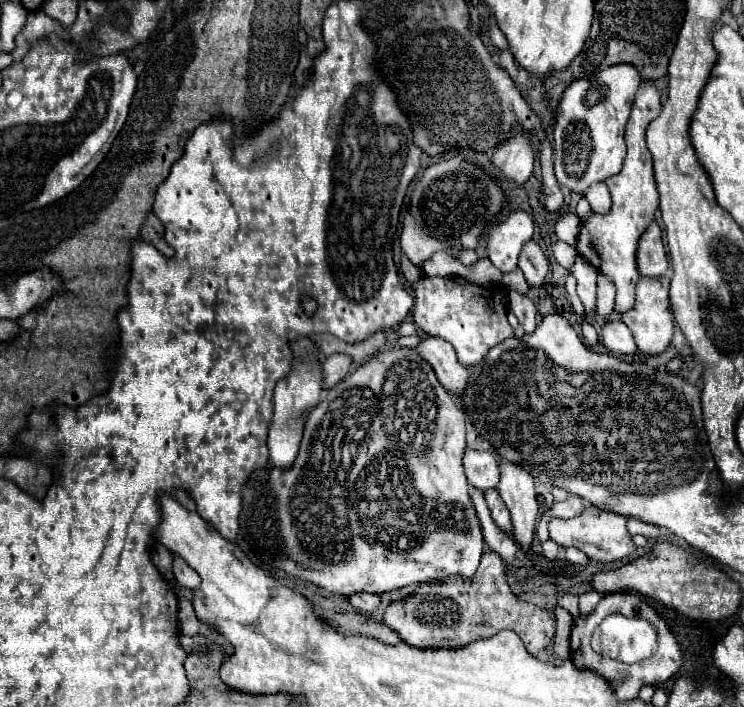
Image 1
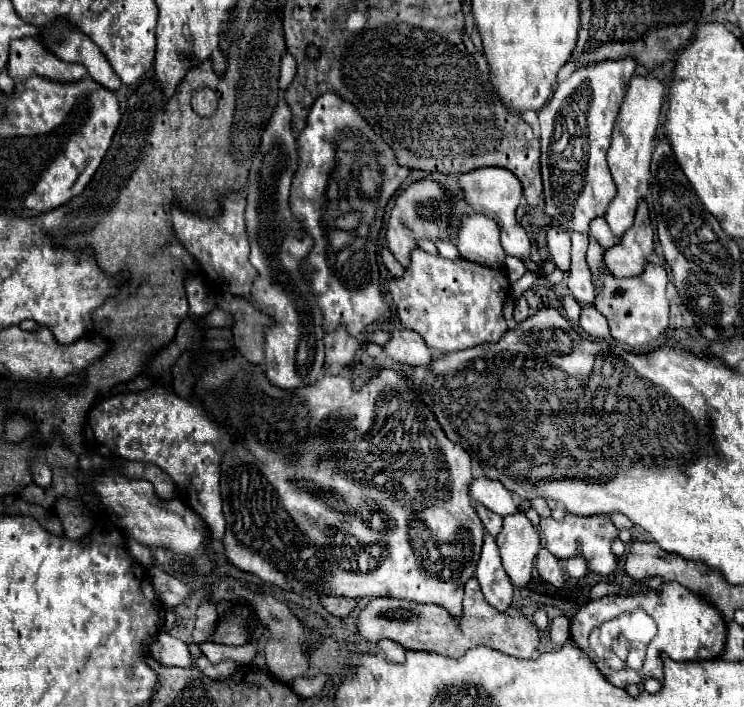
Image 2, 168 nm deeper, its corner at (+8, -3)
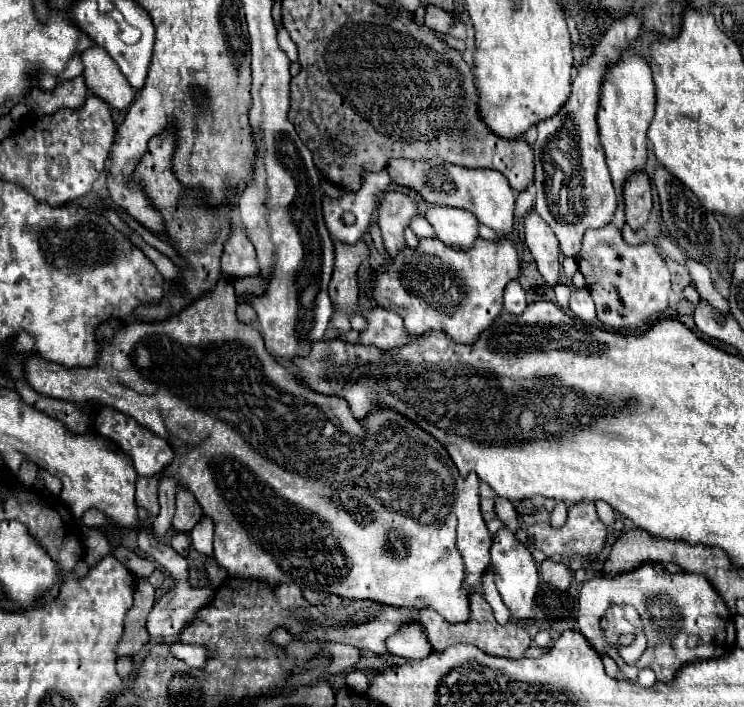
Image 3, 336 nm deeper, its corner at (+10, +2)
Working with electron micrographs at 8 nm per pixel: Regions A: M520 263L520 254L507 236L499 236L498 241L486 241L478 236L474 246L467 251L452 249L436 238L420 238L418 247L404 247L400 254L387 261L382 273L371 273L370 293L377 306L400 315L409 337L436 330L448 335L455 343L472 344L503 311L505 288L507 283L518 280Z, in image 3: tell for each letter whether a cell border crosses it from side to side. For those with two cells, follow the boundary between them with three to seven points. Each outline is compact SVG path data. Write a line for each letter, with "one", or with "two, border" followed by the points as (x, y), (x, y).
A: one

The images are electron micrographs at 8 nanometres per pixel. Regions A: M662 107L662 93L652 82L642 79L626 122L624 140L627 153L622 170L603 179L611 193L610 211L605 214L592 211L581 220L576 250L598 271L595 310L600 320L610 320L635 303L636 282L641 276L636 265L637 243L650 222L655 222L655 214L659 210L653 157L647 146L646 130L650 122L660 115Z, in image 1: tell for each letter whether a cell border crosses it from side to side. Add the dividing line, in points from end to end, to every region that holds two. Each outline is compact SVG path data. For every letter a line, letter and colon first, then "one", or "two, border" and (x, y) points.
A: two, border (598, 272), (603, 272), (614, 284), (614, 315)

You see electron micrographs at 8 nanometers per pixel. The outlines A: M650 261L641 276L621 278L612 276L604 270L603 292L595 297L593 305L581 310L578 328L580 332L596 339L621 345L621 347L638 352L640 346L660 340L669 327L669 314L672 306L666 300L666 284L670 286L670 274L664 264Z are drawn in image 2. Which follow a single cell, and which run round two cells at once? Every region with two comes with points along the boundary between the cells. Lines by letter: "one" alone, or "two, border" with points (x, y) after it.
A: two, border (592, 305), (606, 321), (612, 339)

